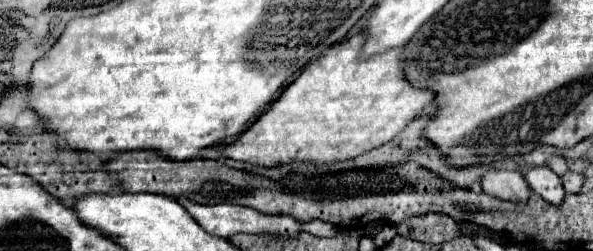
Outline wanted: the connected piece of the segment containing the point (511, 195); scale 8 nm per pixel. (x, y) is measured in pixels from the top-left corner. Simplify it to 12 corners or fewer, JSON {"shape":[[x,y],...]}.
{"shape":[[488,170],[482,190],[500,200],[528,202],[520,172]]}

